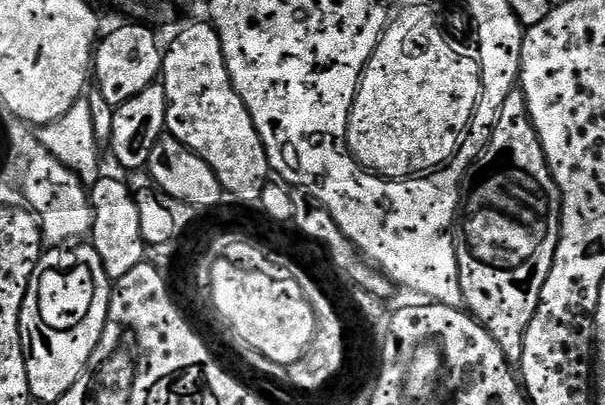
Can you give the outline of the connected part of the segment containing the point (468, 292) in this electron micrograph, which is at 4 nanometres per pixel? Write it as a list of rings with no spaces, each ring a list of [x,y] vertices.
[[[518,91],[499,102],[498,115],[491,122],[484,148],[467,166],[460,191],[456,258],[460,268],[463,308],[479,321],[480,326],[498,343],[509,363],[519,363],[526,339],[526,327],[538,311],[542,287],[550,275],[554,251],[560,238],[560,192],[548,170],[546,155],[532,126],[526,101]]]

